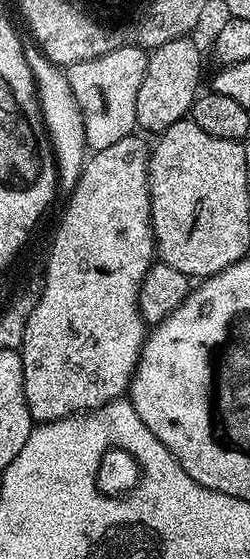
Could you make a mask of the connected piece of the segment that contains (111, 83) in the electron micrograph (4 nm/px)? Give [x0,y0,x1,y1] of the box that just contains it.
[64,45,148,152]

